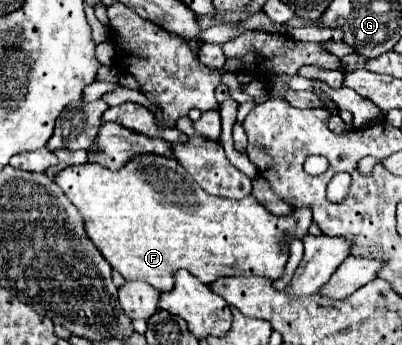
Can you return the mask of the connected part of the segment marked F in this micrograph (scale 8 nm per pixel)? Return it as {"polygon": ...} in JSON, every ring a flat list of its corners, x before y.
{"polygon":[[145,154,145,156,135,156,131,160,131,164,125,164,125,168,117,170,117,172,111,172,99,164,81,164,81,166,73,166,73,168,67,168,63,172,57,174,55,182,63,188,63,192,67,194,67,198,77,206,77,210,83,214,85,218,85,230,89,232,89,238,93,240,93,244,97,244,97,248,101,250,101,254,105,256,105,260,123,274,125,280,143,280,147,284,151,284,153,288,157,288,159,292,169,292,175,284,173,276,177,270,185,268,189,270,193,276,197,276,201,282,205,284,213,284,217,278,223,278,223,276,263,276,263,278,269,278,269,280,279,280,285,272,285,264,287,264,287,258,289,258,289,248,287,248,287,242,291,238,297,238,301,240,309,226,311,226,311,212,305,208,299,208,299,210,293,210,289,216,275,216,271,214,263,204,259,204,253,196,245,196,241,200,231,200,231,198,221,198,221,196,211,196,207,194,191,176,189,172,185,172,185,168,177,162,177,160,171,160,171,158,165,158,165,156,157,156,157,154]]}

